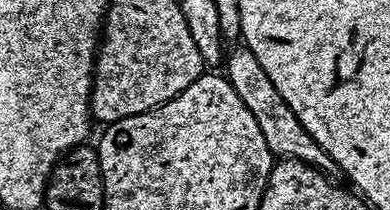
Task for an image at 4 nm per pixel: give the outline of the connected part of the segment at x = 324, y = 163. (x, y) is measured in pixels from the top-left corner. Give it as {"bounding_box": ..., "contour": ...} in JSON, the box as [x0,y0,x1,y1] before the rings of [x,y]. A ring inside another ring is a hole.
{"bounding_box":[226,45,337,172],"contour":[[[233,45],[227,51],[226,66],[227,62],[228,83],[234,88],[234,92],[238,92],[238,100],[242,100],[242,104],[250,108],[250,116],[254,116],[258,129],[266,139],[266,148],[270,148],[273,156],[277,159],[297,158],[298,161],[306,163],[307,166],[314,166],[321,172],[332,172],[337,169],[336,161],[316,143],[314,136],[310,136],[310,132],[306,132],[298,116],[294,116],[290,104],[286,104],[282,96],[278,96],[278,88],[274,88],[270,76],[266,76],[266,68],[258,64],[258,56],[254,56],[254,52],[250,52],[248,46]]]}

